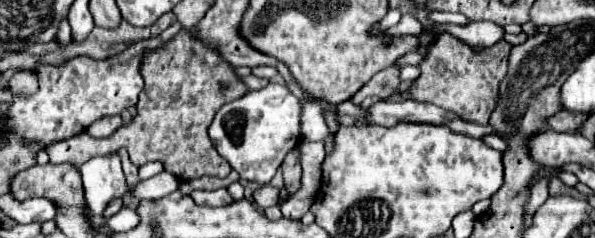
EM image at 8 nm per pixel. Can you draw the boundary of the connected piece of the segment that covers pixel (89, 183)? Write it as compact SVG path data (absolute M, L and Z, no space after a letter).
M118 152L90 158L80 166L80 172L86 202L92 214L102 214L102 210L114 196L124 196L128 190Z

